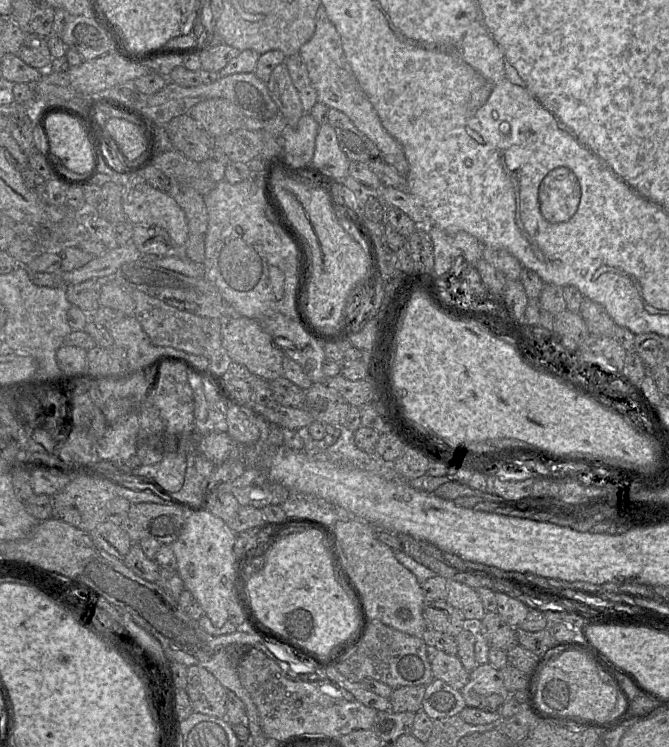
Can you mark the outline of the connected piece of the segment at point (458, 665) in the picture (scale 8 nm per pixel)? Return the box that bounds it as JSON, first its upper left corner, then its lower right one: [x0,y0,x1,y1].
[427,646,469,690]

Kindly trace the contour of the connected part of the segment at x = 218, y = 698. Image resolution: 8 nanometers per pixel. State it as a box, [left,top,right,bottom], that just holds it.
[187,667,227,718]

